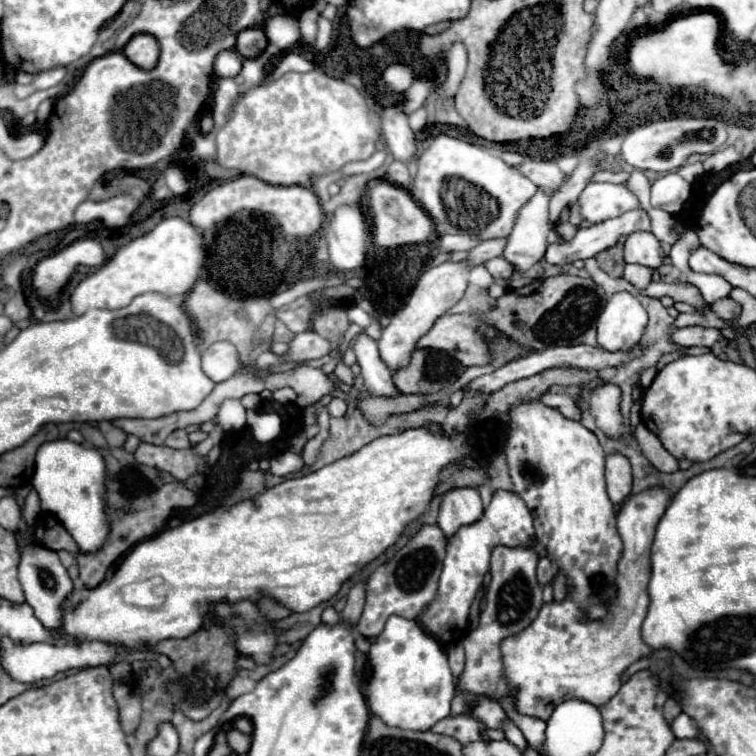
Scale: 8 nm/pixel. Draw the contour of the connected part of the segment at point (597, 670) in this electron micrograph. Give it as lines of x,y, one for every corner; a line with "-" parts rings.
649,487
643,493
629,495
623,505
617,511
617,531
623,539
623,555
617,563
617,577
615,585
617,591
607,603
607,615
603,619
585,619
585,613
571,601
571,587
567,589
567,597
563,601
551,601
545,603
539,611
539,615
527,625
523,631
505,637
501,641
501,655
503,655
503,675
517,693
517,711
521,715
537,717
547,721
553,707
557,707
561,701
569,697
581,697
585,701
593,701
593,705
605,705
621,687
621,675
623,671
637,659
649,653
649,647
641,641
641,623
647,613
649,595
647,595
647,583
649,583
649,549
653,545
655,527
665,513
669,501
673,497
673,491
667,487

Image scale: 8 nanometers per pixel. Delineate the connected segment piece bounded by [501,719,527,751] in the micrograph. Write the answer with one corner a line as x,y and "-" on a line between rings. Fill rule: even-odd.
505,719
505,721
503,721
503,725
501,725
501,731
505,733
505,737
507,737
507,739
509,739
513,745
517,745
521,751
525,751
525,747
527,747
527,741
525,741
523,733
519,731
519,727
517,727
513,721

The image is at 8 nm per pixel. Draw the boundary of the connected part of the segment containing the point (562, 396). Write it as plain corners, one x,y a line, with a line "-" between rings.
545,393
541,397
541,401
545,405
549,405
549,407
559,409
569,419
581,419
581,409
579,409
577,401
571,395
567,395
567,393

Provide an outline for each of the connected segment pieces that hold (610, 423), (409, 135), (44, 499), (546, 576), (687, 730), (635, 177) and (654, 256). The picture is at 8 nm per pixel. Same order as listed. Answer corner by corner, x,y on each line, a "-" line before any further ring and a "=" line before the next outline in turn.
599,381
595,391
581,393
583,403
591,409
591,413
597,419
597,427
609,435
619,437
629,433
629,427
623,425
623,417
619,413
621,403
621,389
609,381
=
389,105
379,111
381,131
389,153
399,161
409,161
417,151
413,131
407,121
407,113
401,105
=
57,439
43,443
35,457
33,487
39,493
41,509
55,513
69,529
79,549
95,553
109,537
109,519
105,513
105,461
93,447
=
541,557
539,565
537,565
537,579
539,579
539,583
545,585
545,583
553,581
553,577
555,577
555,565
553,565
553,561
549,557
=
681,713
675,721
673,721
673,735
677,739
693,739
697,737
701,731
697,727
697,723
687,715
687,713
=
633,171
625,185
639,197
639,203
645,205
645,209
649,209
649,189
651,189
651,185
645,179
645,175
641,171
=
635,231
625,239
625,261
659,269
663,263
663,251
659,241
649,231

